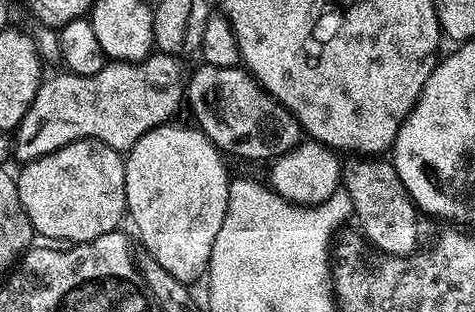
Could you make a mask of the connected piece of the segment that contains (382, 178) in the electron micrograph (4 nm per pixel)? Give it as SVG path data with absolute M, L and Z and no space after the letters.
M357 158L343 174L343 186L352 198L352 206L356 221L359 220L364 237L380 252L392 257L405 257L416 251L418 211L413 204L405 185L399 180L398 172L390 161L383 158Z

